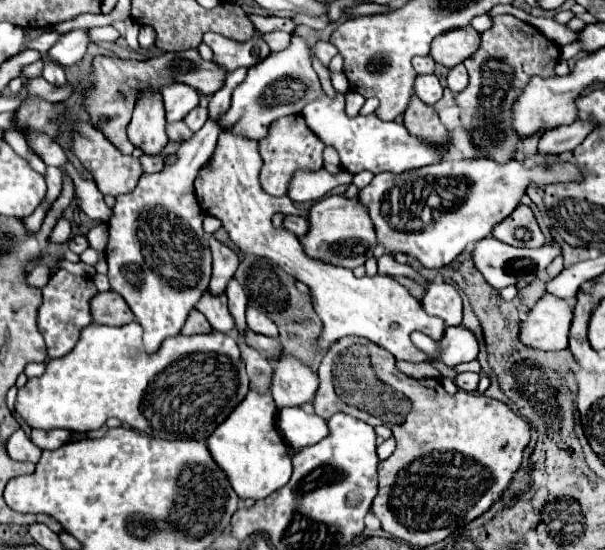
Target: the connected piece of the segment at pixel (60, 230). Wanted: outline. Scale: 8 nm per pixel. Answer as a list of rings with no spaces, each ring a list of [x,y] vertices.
[[[60,218],[50,236],[50,241],[54,243],[61,243],[69,241],[71,237],[71,226],[64,226],[64,218]]]

